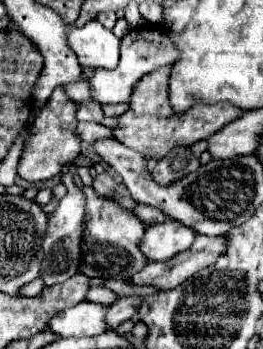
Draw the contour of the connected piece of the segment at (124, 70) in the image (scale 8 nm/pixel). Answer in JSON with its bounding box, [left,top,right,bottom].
[90,29,178,103]

